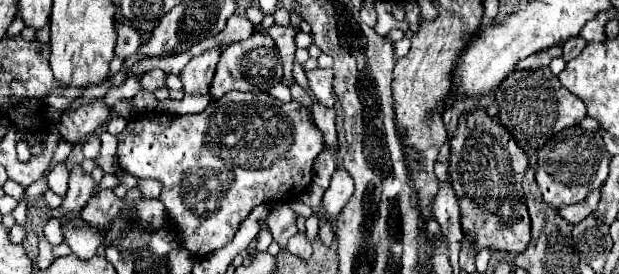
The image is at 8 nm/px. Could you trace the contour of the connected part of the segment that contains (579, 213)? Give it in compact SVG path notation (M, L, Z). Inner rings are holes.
M591 191L583 203L561 207L561 209L559 209L559 215L561 215L567 223L577 225L577 223L581 223L581 221L595 209L597 203L599 203L599 191Z

